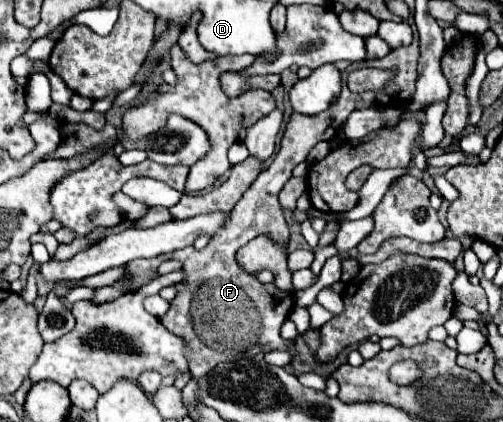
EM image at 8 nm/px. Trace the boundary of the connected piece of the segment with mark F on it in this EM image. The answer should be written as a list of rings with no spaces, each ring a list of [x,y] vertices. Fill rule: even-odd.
[[[415,33],[413,45],[409,47],[399,47],[393,49],[387,57],[383,59],[369,59],[361,63],[351,63],[341,75],[343,83],[349,71],[359,69],[359,67],[377,67],[377,69],[393,69],[395,77],[385,83],[381,91],[365,91],[365,93],[351,93],[347,85],[343,85],[343,91],[339,99],[323,113],[315,117],[299,117],[299,113],[293,113],[283,139],[281,139],[281,149],[275,155],[273,163],[269,165],[267,171],[259,173],[259,177],[253,181],[253,185],[243,193],[239,203],[231,209],[227,215],[227,221],[217,233],[211,237],[211,241],[203,249],[195,249],[193,245],[163,253],[153,259],[135,259],[131,265],[126,266],[126,278],[115,284],[115,287],[103,287],[97,289],[95,303],[105,303],[113,301],[119,295],[126,292],[128,285],[134,285],[137,288],[143,286],[143,283],[155,279],[157,271],[157,261],[167,261],[167,259],[177,259],[183,263],[183,271],[187,273],[187,279],[179,285],[177,297],[171,301],[169,311],[163,315],[163,325],[167,331],[173,335],[181,337],[185,345],[189,347],[187,351],[187,361],[193,377],[203,377],[207,371],[211,371],[219,361],[235,361],[239,355],[245,351],[253,349],[253,345],[259,345],[263,351],[269,349],[279,349],[283,345],[289,345],[289,341],[281,339],[279,331],[283,325],[283,319],[289,315],[293,309],[293,297],[289,293],[277,291],[275,285],[263,285],[256,279],[256,274],[247,273],[237,265],[235,261],[235,251],[239,251],[243,245],[247,245],[251,239],[259,235],[267,235],[273,243],[281,245],[287,249],[289,243],[289,229],[283,217],[283,209],[279,205],[279,191],[283,185],[291,179],[291,171],[295,165],[305,161],[309,149],[317,145],[319,141],[331,141],[341,125],[347,121],[349,113],[355,109],[365,109],[373,101],[381,103],[385,107],[403,107],[407,99],[415,93],[415,81],[417,81],[417,59],[419,59],[419,39]],[[279,295],[279,297],[277,297]]]

